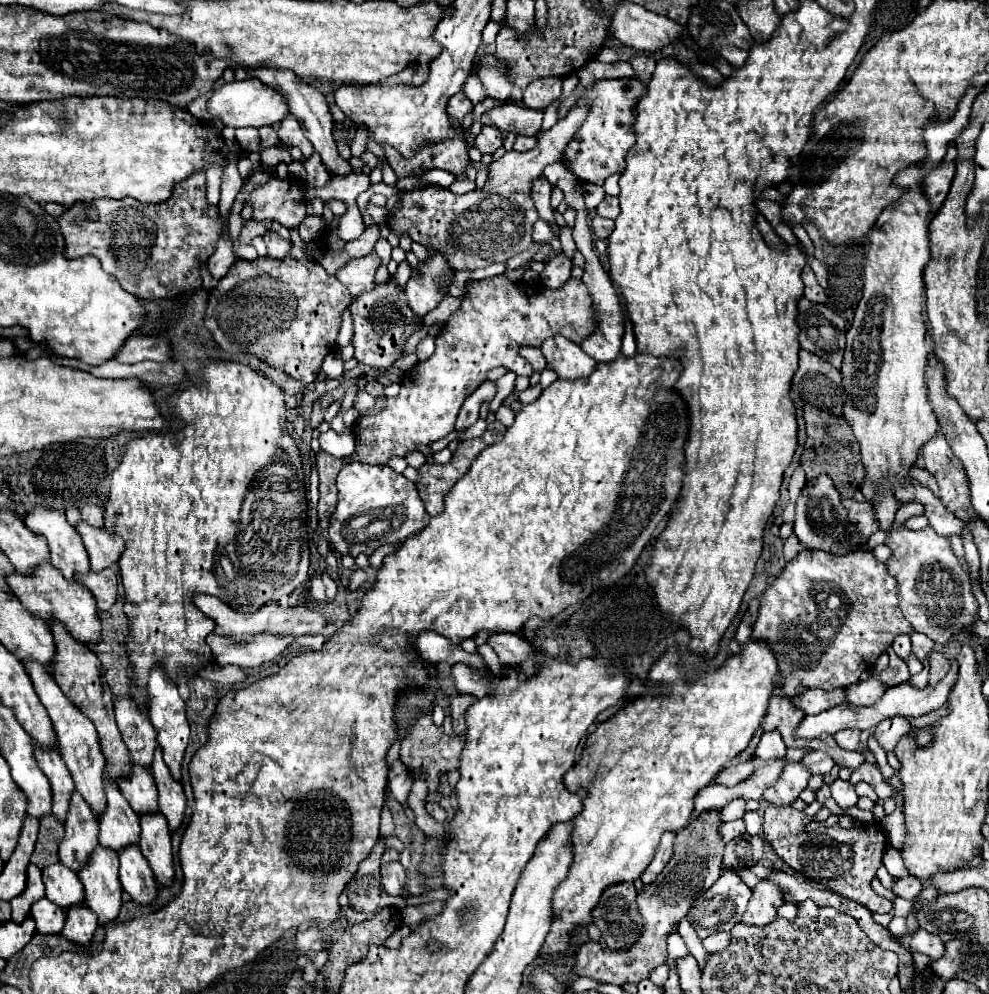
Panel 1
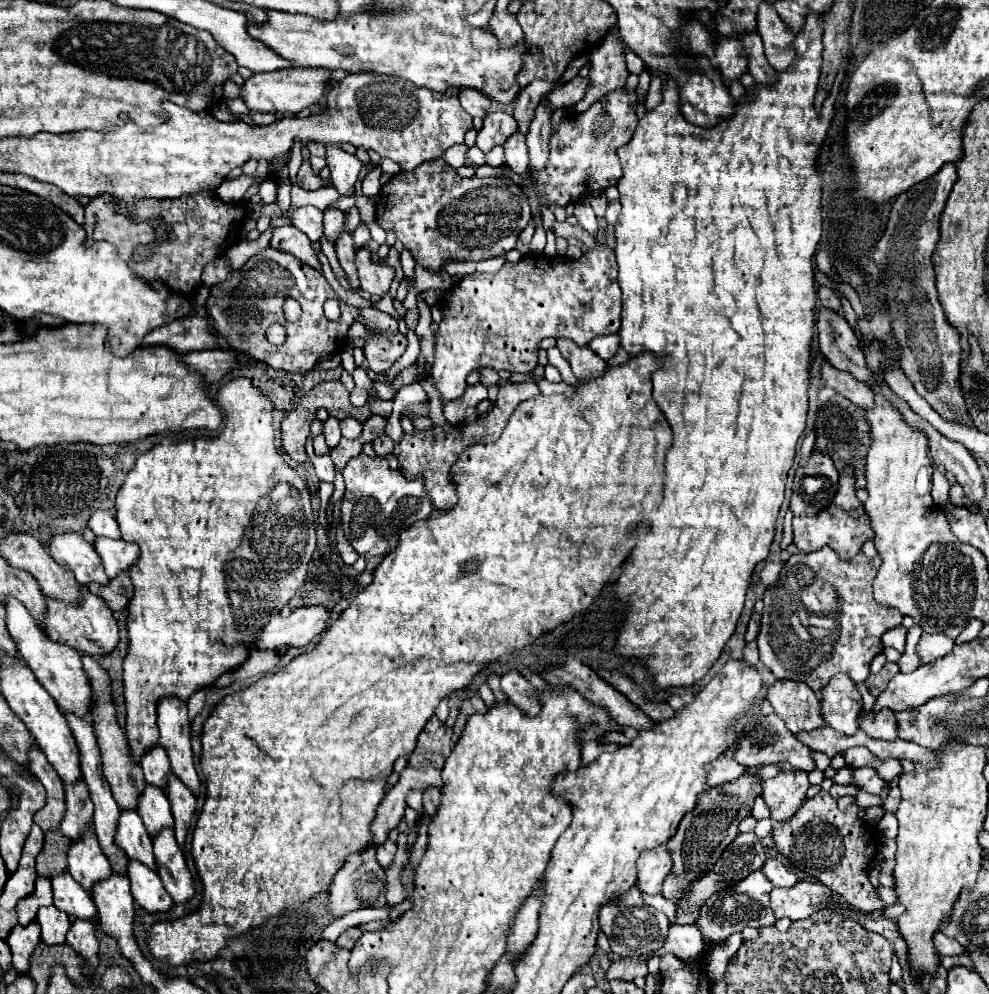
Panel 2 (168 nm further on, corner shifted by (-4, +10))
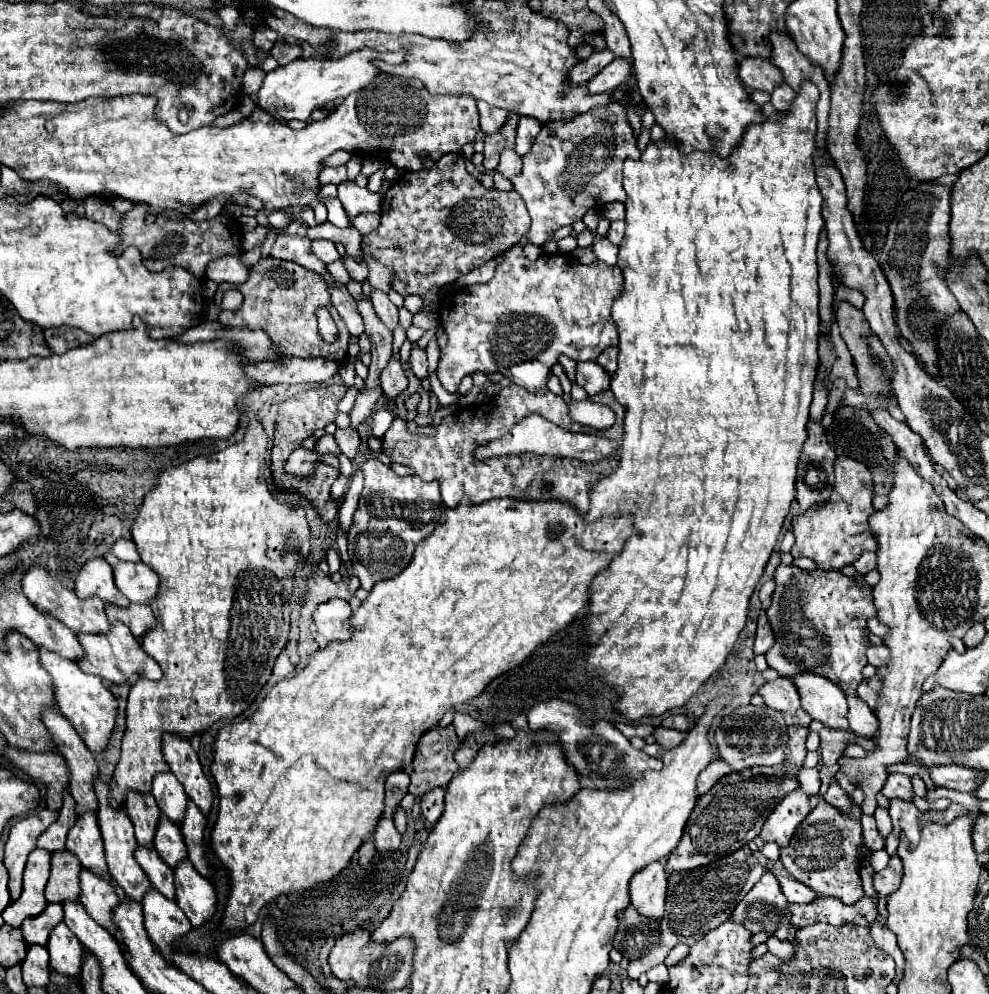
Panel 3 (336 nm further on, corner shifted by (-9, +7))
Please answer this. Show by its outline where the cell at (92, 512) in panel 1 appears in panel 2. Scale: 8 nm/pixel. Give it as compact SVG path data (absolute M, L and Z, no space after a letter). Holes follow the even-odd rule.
M95 512L89 520L89 528L95 532L95 536L105 536L105 538L121 538L117 520L113 518L111 512Z

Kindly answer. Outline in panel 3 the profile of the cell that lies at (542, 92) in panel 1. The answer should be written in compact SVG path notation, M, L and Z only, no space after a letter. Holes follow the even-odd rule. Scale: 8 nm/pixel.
M520 117L518 121L518 137L516 137L516 147L514 151L522 157L530 151L536 135L540 133L542 125L536 121L536 119L530 119L530 117Z

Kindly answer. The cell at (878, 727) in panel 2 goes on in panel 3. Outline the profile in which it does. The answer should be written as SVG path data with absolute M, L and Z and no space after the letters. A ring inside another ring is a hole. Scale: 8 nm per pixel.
M780 563L776 573L774 573L774 581L776 581L776 589L772 593L772 605L768 607L768 621L774 629L776 641L774 647L770 647L770 651L766 653L766 661L772 669L776 669L782 677L794 677L798 673L816 673L822 677L832 679L834 683L838 683L846 697L848 697L848 721L850 721L850 729L856 735L864 735L864 737L874 737L878 733L878 717L874 715L874 709L870 709L858 695L856 689L862 683L862 669L866 667L868 659L866 659L866 651L868 651L868 635L866 635L866 623L870 617L876 617L876 607L872 601L872 585L866 583L864 575L858 573L854 577L846 577L840 571L824 571L824 569L814 569L814 571L806 571L800 569L796 565L784 565Z

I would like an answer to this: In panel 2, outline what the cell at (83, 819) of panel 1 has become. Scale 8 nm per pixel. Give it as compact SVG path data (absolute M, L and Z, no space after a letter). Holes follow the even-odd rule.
M87 828L85 836L71 844L67 860L69 860L69 874L75 878L75 882L79 882L87 890L87 894L93 892L93 886L97 882L107 880L111 876L109 860L101 852L93 828Z

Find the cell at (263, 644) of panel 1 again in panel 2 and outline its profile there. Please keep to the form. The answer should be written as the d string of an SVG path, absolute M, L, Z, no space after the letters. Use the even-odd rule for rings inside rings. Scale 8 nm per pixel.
M303 606L293 610L287 618L275 614L267 628L263 628L257 638L257 648L289 648L289 646L309 646L325 630L329 612L325 606Z

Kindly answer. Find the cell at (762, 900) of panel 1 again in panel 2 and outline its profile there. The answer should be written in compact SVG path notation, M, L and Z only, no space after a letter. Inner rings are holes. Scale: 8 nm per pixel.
M799 882L797 888L773 888L771 892L771 908L775 918L789 918L793 922L809 918L817 910L829 908L831 902L839 906L833 892L817 882Z

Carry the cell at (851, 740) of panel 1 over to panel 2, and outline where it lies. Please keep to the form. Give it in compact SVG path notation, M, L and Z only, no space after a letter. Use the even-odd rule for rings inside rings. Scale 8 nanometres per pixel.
M835 674L821 690L821 718L827 726L837 732L853 734L857 732L857 714L863 702L855 690L855 682L847 674Z

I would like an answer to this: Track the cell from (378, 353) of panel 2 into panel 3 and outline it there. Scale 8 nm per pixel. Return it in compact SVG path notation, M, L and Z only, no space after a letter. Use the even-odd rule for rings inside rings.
M392 357L388 361L388 365L384 367L384 371L380 375L380 387L390 397L400 395L408 387L408 379L406 379L406 375L404 375L404 371L400 367L400 361L396 357Z

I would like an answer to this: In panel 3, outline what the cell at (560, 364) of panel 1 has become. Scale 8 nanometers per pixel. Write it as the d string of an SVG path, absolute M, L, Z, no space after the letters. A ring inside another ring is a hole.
M578 363L576 365L576 383L586 389L588 395L596 395L600 391L606 391L610 387L610 375L598 367L598 363Z

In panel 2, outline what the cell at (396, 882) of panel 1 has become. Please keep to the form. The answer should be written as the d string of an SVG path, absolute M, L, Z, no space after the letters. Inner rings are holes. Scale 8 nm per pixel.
M385 840L383 844L379 844L379 846L377 846L377 862L379 862L381 866L389 866L389 864L393 862L395 850L397 850L397 846L395 846L395 842L391 842L391 840Z

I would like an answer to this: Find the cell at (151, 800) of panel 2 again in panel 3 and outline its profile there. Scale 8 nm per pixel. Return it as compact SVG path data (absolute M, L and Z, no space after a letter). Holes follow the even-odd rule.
M160 815L160 823L156 827L156 837L154 837L154 849L170 867L174 867L178 859L182 861L186 857L186 845L180 827L176 823L170 823L166 815Z

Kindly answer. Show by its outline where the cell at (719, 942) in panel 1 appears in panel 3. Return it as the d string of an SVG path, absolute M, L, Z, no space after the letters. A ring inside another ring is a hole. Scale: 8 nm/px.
M772 936L766 941L768 950L780 959L792 959L794 957L794 945L788 941L780 941Z

